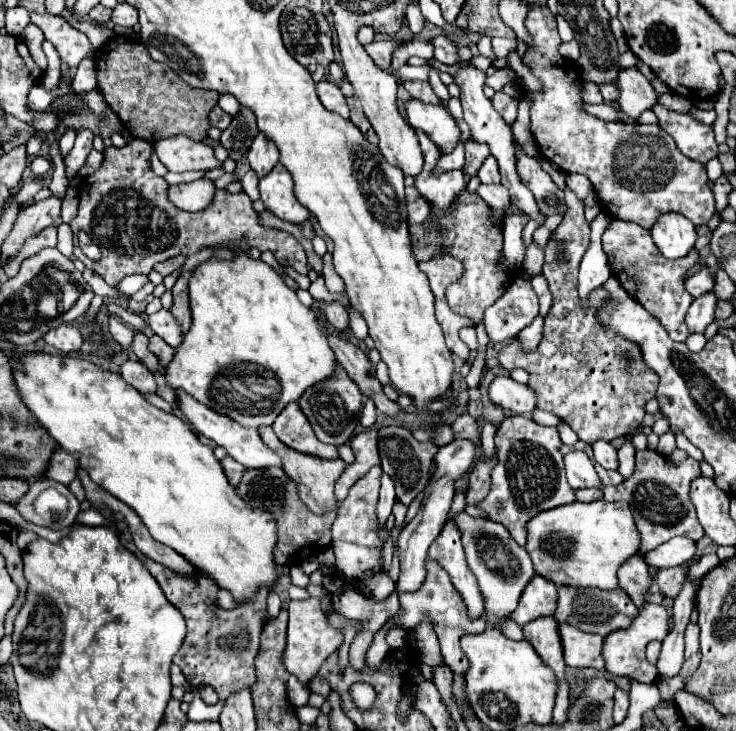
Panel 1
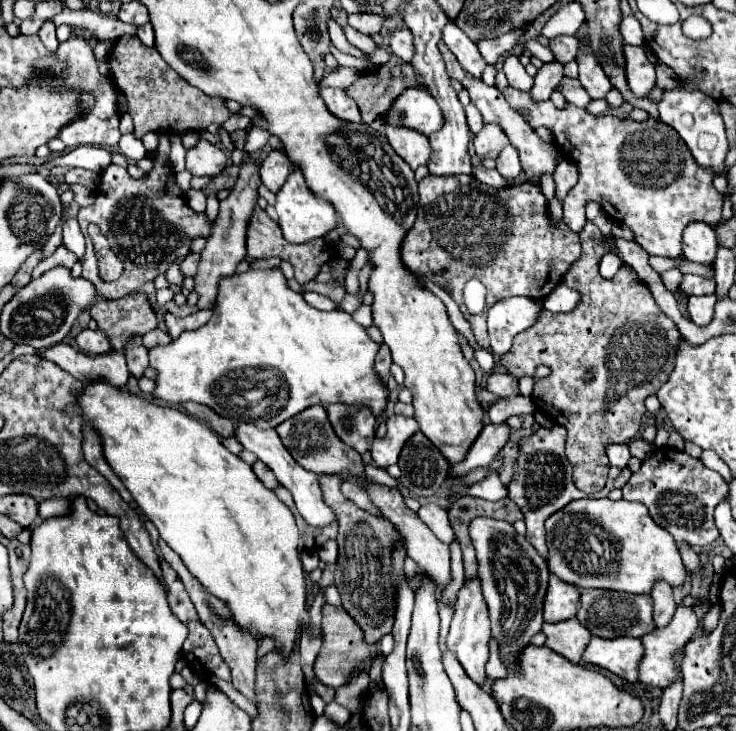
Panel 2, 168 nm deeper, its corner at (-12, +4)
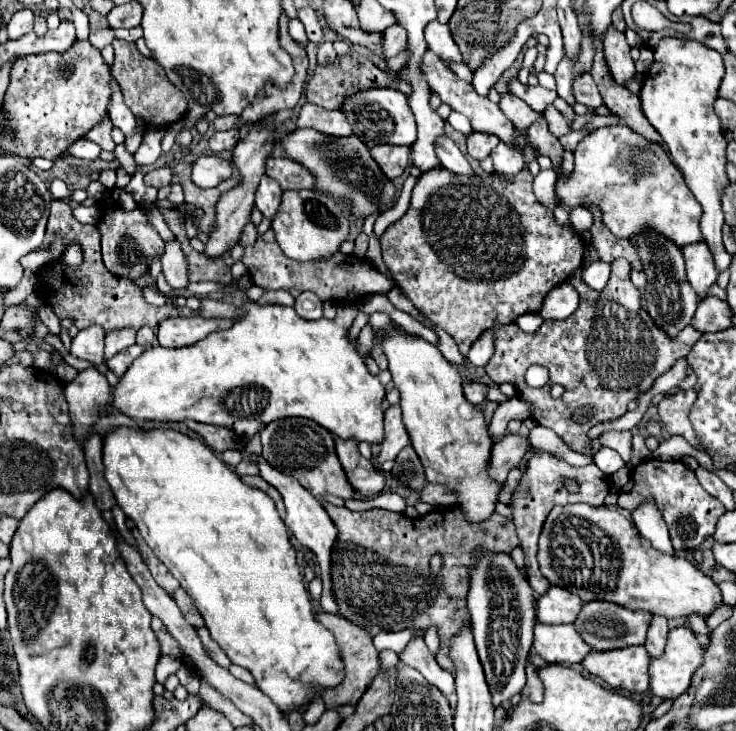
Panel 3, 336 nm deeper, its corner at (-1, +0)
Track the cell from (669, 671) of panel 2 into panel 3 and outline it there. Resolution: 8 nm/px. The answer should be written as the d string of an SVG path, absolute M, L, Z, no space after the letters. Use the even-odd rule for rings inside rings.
M677 626L671 628L667 634L667 644L665 652L659 658L651 658L649 662L649 692L661 698L677 698L685 688L689 688L689 680L697 666L701 666L701 652L703 648L699 646L695 634L687 626Z

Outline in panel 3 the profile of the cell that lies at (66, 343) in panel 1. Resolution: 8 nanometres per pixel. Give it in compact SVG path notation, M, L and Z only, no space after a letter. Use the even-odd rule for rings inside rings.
M91 326L87 330L79 330L79 334L71 340L71 354L81 360L89 360L91 364L103 362L103 328Z

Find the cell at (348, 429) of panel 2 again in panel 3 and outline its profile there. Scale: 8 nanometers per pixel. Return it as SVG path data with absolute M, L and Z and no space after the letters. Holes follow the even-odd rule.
M335 436L335 448L337 448L337 456L341 460L341 466L345 466L347 478L351 482L351 486L365 494L377 494L383 490L385 486L385 476L383 472L379 472L377 466L371 464L371 460L363 458L359 448L357 448L357 440L341 440Z

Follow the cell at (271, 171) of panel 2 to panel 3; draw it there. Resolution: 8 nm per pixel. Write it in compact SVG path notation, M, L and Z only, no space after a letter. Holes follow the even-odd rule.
M263 174L261 176L261 182L259 182L259 188L255 192L255 206L263 212L263 216L267 216L269 220L275 216L277 208L279 208L279 202L281 202L281 186L275 178Z

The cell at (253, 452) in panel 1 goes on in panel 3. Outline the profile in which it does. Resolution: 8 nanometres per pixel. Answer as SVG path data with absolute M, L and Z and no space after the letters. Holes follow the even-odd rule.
M255 454L253 456L257 468L259 468L259 474L263 480L267 480L271 486L275 486L279 490L279 494L283 496L283 502L285 502L285 510L287 510L287 516L285 516L285 524L291 528L293 536L297 538L297 542L305 548L309 548L315 556L317 556L317 562L321 566L321 580L323 580L323 594L321 594L320 605L325 612L337 612L337 604L331 596L331 588L329 588L329 552L333 548L333 540L337 538L337 528L335 524L331 522L331 518L327 516L325 508L321 506L321 502L307 490L299 484L299 480L295 480L293 476L287 476L283 472L279 472L277 468L273 468L265 458L263 454Z

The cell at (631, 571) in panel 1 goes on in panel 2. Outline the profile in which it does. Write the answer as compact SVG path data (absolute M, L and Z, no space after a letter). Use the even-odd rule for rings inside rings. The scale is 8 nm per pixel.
M656 582L656 586L650 592L652 600L654 600L654 622L658 628L668 626L674 612L676 612L676 602L672 596L672 588L668 588L668 584L664 582Z

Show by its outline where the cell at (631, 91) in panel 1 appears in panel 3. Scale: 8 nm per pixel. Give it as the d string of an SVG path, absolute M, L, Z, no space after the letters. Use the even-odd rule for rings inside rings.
M609 26L603 34L603 48L605 48L605 60L607 66L619 86L625 86L635 76L635 62L629 54L629 44L625 40L625 34Z

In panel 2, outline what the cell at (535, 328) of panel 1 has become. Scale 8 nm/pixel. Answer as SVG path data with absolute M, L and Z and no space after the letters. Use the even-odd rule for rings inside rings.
M558 284L552 294L543 300L544 309L554 312L569 312L578 306L578 302L582 300L578 290L568 288L566 284Z

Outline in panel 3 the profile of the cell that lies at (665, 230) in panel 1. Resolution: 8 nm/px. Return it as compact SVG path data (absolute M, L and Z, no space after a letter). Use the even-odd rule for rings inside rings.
M693 242L681 246L681 254L685 258L685 268L687 268L687 280L699 294L699 298L705 296L707 288L715 284L717 272L713 264L713 256L707 248L705 242Z

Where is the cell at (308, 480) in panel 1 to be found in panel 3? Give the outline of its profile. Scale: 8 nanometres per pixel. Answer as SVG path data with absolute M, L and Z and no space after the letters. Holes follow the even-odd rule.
M321 500L325 512L337 526L339 534L335 546L331 550L331 586L333 598L339 606L339 614L349 622L365 628L371 636L389 630L405 630L405 628L429 628L435 624L441 636L441 648L437 652L437 660L441 660L443 668L453 672L453 664L449 656L445 656L445 640L461 628L461 620L469 620L469 612L465 608L465 596L469 590L469 572L467 564L473 564L473 550L477 546L487 548L491 552L511 552L513 546L519 544L515 534L515 524L511 518L505 518L497 512L483 522L469 522L459 506L447 506L431 510L421 518L407 518L397 512L389 510L367 510L367 512L353 512L349 508L335 508L333 504ZM439 552L443 556L443 570L439 576L433 576L429 570L431 554Z

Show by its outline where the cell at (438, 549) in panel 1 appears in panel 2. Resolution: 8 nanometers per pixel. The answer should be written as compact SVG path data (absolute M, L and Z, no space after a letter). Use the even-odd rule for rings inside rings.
M466 580L460 594L458 602L454 608L454 618L450 624L450 632L446 638L446 646L458 656L460 664L468 672L468 676L482 686L486 682L486 662L488 662L488 640L490 640L490 620L488 620L488 608L484 606L484 598L480 592L480 580Z

